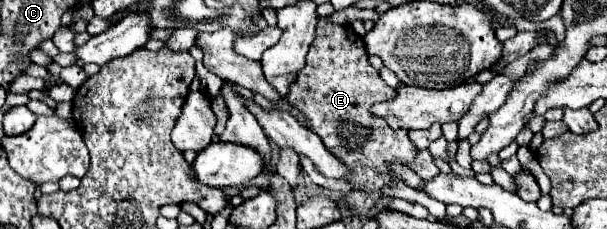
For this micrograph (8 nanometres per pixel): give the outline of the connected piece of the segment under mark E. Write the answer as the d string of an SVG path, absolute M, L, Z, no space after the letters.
M319 17L317 21L317 29L315 29L315 41L309 47L307 53L307 65L301 69L297 81L293 83L289 95L285 97L289 103L293 103L311 123L313 131L323 139L325 147L335 155L341 157L341 161L347 165L347 169L351 171L351 183L355 185L355 191L347 195L347 201L351 205L351 209L363 213L369 211L379 199L381 199L381 187L393 181L393 175L389 173L389 163L401 163L401 165L409 165L409 161L415 159L415 147L411 143L411 139L407 137L407 131L399 129L393 131L385 119L379 119L375 115L369 113L371 105L375 101L387 101L395 95L395 91L379 77L377 69L367 61L367 49L363 39L349 27L349 25L339 25L339 23L331 23L323 17Z

